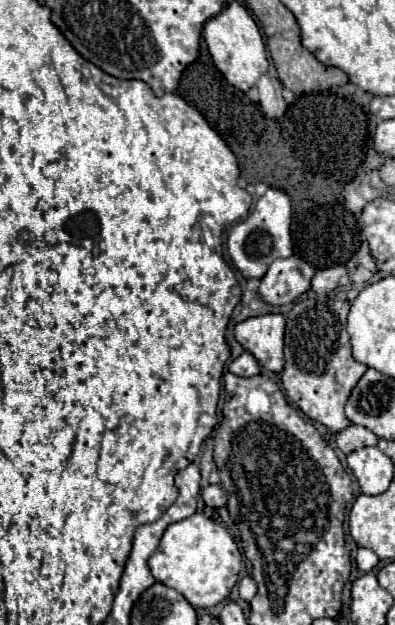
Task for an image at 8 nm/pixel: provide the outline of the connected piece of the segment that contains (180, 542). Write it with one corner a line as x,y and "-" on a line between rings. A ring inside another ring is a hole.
203,513
169,525
161,537
159,549
149,557
149,569
155,581
181,593
193,607
213,607
225,601
237,583
241,563
241,553
229,531

